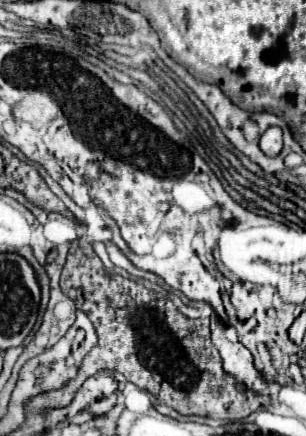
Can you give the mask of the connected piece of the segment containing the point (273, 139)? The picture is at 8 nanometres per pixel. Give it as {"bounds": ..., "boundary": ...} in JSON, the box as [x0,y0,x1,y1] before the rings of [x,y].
{"bounds":[260,127,282,157],"boundary":[[[270,127],[262,137],[260,137],[260,149],[268,157],[276,157],[282,151],[282,131],[280,127]]]}

